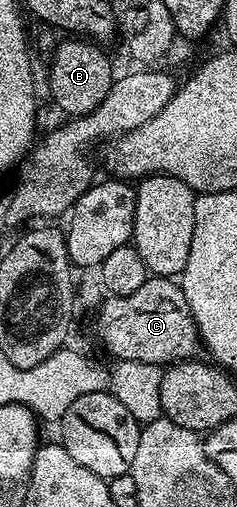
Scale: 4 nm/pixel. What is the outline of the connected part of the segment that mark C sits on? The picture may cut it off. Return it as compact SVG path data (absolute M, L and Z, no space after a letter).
M151 275L133 295L108 296L106 300L95 317L95 333L115 361L167 367L192 360L201 349L199 328L195 326L189 303L172 278Z

